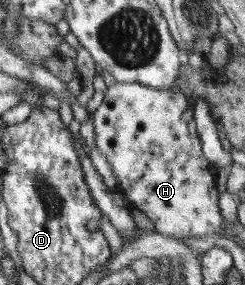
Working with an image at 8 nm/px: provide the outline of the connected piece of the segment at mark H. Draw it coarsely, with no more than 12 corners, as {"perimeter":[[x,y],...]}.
{"perimeter":[[117,83],[93,114],[162,235],[226,228],[180,90]]}

